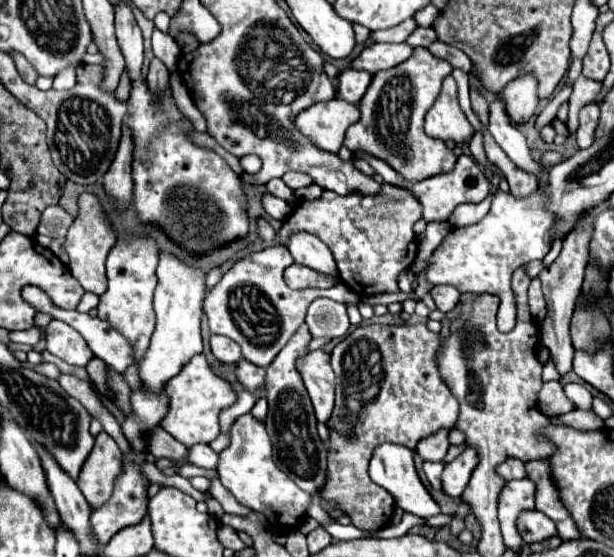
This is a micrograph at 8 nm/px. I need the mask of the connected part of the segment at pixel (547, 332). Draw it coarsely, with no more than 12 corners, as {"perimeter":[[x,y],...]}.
{"perimeter":[[589,216],[539,274],[541,344],[559,376],[573,370],[569,322],[587,268]]}

